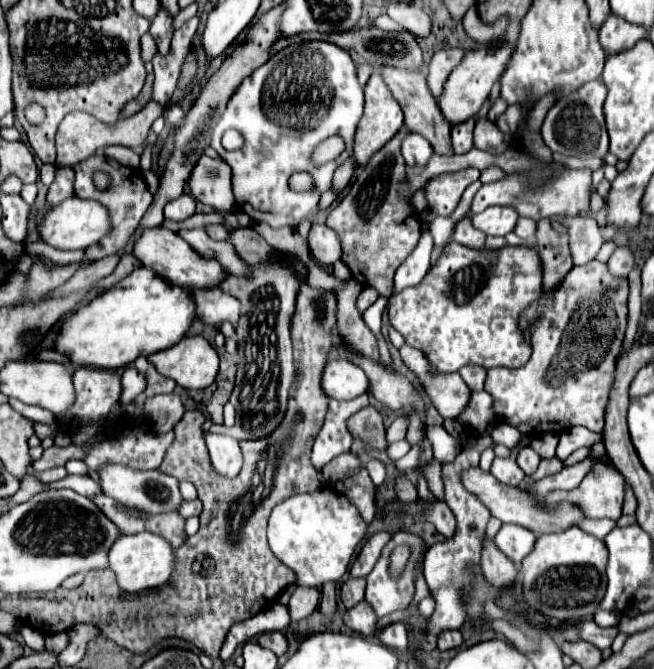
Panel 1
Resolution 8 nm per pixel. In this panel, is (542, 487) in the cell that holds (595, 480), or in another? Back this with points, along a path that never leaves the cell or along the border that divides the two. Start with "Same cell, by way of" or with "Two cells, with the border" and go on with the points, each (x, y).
Two cells, with the border (545, 500), (547, 494), (553, 490), (575, 489), (584, 480), (584, 477), (590, 473), (593, 466), (596, 466), (598, 463), (604, 463)

